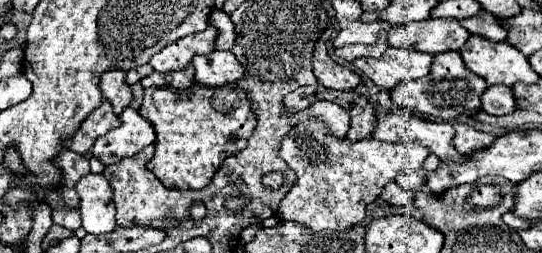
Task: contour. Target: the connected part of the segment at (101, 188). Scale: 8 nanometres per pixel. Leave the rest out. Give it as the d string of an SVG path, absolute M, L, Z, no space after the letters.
M85 175L77 183L81 195L81 219L83 229L93 235L103 235L117 229L113 189L103 175Z

